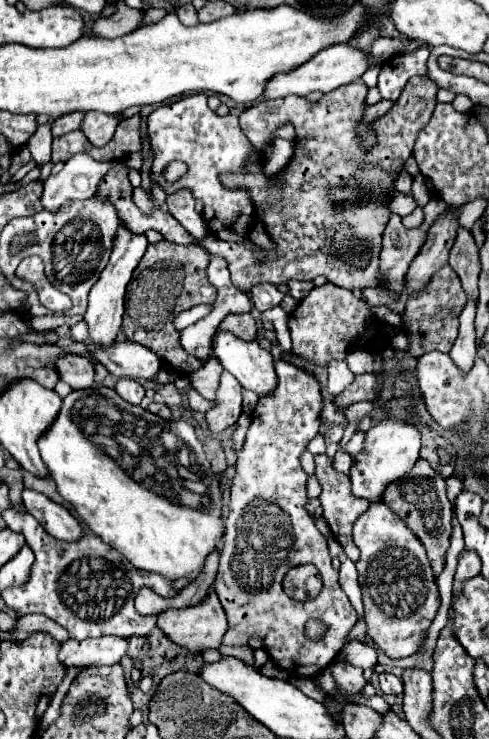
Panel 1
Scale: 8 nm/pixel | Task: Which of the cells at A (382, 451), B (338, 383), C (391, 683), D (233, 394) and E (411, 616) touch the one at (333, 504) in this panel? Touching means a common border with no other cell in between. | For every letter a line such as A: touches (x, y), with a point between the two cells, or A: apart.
A: touches (352, 492)
B: apart
C: apart
D: apart
E: touches (352, 530)

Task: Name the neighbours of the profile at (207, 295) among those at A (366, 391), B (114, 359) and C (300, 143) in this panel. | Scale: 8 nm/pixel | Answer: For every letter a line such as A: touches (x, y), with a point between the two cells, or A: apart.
A: apart
B: touches (148, 349)
C: touches (204, 248)

